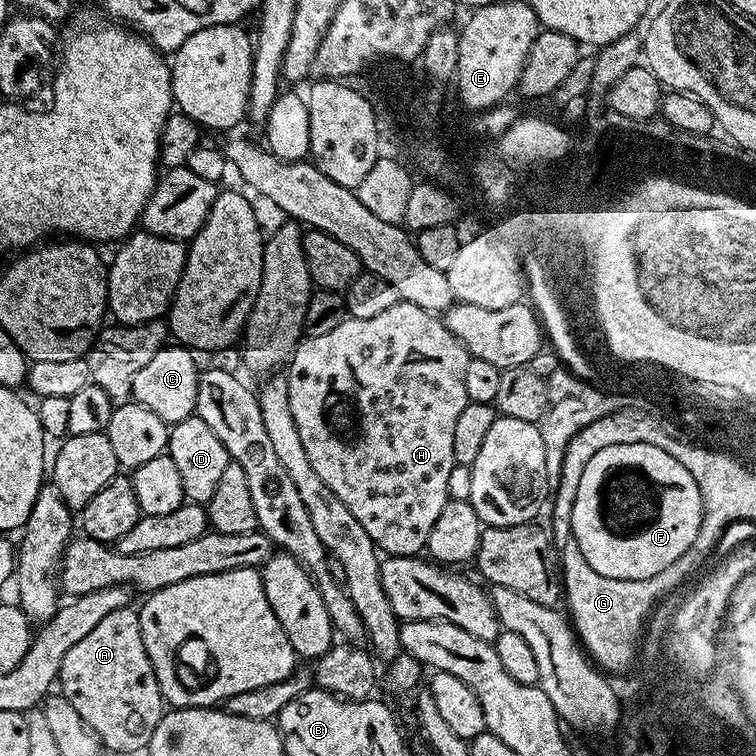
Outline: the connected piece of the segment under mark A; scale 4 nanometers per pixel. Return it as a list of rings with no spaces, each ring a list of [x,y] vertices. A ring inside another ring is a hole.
[[[129,606],[106,614],[106,618],[102,618],[102,622],[98,622],[98,626],[94,626],[94,630],[90,630],[90,634],[86,634],[86,638],[82,638],[82,642],[77,642],[67,652],[66,658],[62,658],[58,688],[68,699],[70,706],[74,706],[78,714],[82,714],[82,722],[86,722],[88,729],[107,751],[108,748],[112,752],[136,752],[139,748],[140,751],[147,749],[158,722],[165,714],[166,705],[164,696],[160,693],[158,678],[154,674],[154,666],[146,654],[146,646],[142,646],[139,611]]]

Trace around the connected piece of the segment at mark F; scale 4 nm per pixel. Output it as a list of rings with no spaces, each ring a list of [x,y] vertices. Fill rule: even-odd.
[[[649,444],[606,446],[582,470],[571,539],[582,550],[582,558],[606,578],[650,578],[690,550],[703,517],[704,500],[678,458]]]

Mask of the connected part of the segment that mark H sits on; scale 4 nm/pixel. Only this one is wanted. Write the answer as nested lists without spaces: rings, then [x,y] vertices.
[[[401,300],[399,304],[390,306],[383,314],[375,318],[351,318],[344,320],[342,326],[330,330],[326,334],[304,336],[296,345],[290,363],[286,368],[290,408],[294,414],[294,426],[298,426],[298,435],[302,438],[302,446],[306,446],[306,458],[310,458],[310,466],[318,473],[318,478],[334,490],[334,494],[361,522],[363,529],[373,539],[377,549],[388,556],[419,557],[428,547],[430,530],[442,514],[442,506],[450,499],[448,483],[452,480],[452,468],[457,467],[454,458],[454,426],[458,416],[470,402],[466,394],[466,366],[469,362],[468,351],[463,342],[447,328],[437,313],[422,310],[422,306],[414,306]]]

